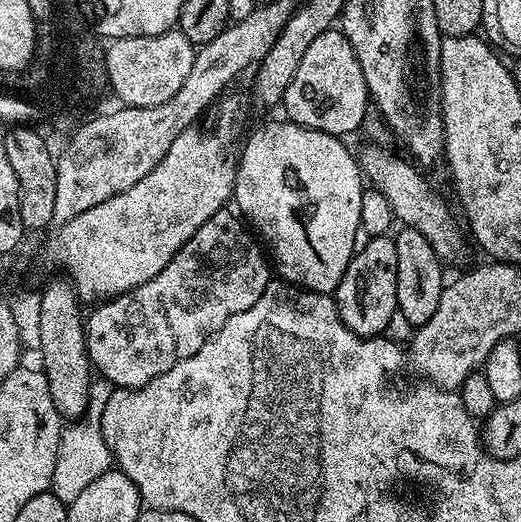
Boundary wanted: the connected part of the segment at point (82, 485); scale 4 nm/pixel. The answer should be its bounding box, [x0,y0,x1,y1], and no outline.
[50,377,113,504]

